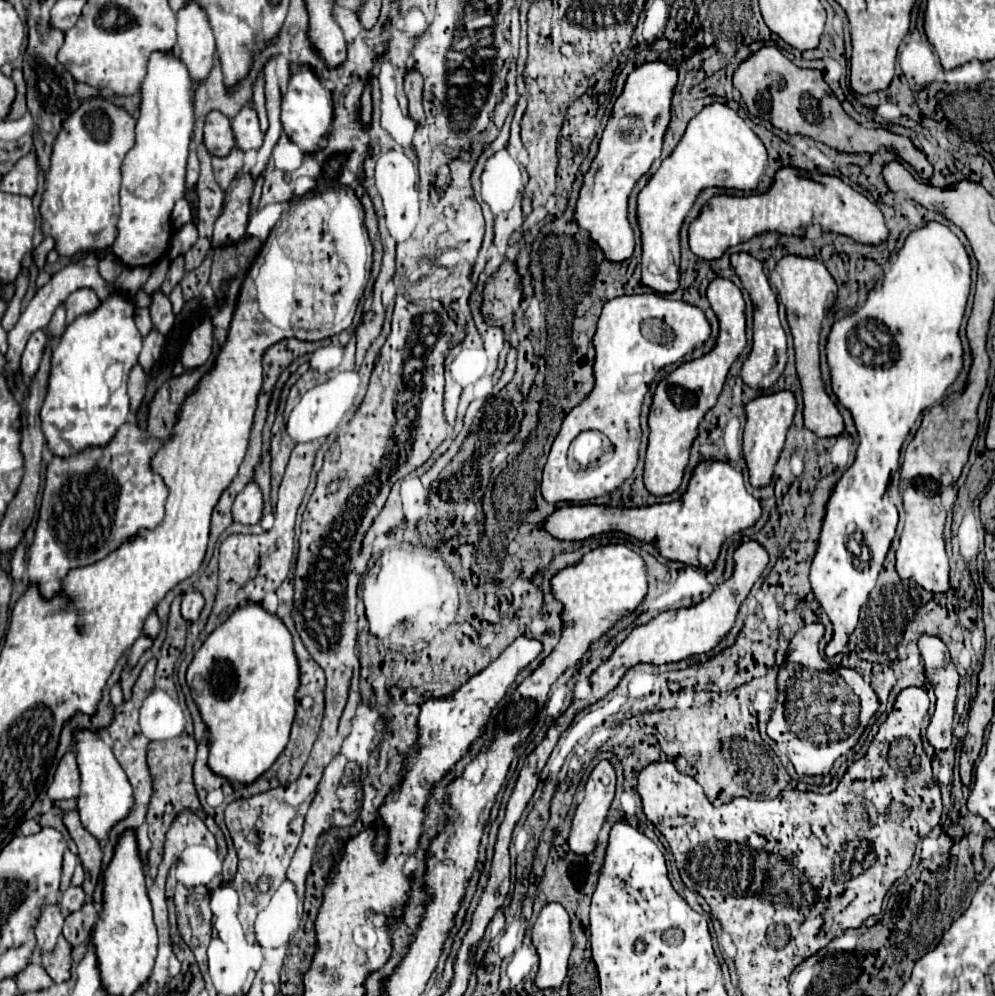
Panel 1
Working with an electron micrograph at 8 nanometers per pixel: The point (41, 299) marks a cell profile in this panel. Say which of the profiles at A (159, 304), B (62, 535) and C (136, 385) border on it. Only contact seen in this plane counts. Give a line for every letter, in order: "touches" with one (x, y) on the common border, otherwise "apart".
A: apart
B: apart
C: apart

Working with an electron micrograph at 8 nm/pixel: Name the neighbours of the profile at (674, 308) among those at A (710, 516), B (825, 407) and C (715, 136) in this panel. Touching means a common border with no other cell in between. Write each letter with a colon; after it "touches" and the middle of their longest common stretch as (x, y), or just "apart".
A: touches (572, 503)
B: apart
C: touches (658, 292)

